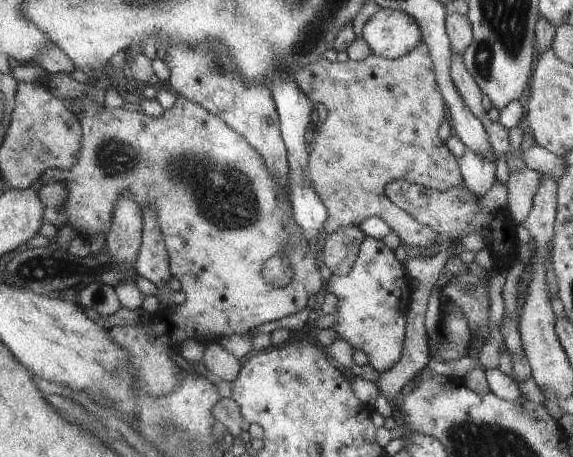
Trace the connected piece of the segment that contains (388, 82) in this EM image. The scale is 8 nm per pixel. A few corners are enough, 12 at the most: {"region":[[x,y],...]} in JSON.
{"region":[[426,41],[395,60],[318,59],[298,87],[327,118],[308,179],[336,233],[378,216],[438,233],[386,193],[462,183]]}

